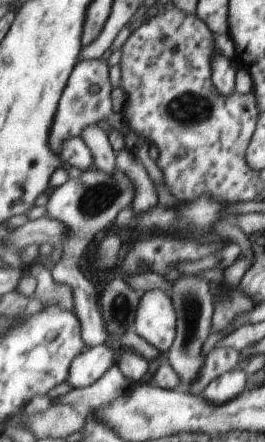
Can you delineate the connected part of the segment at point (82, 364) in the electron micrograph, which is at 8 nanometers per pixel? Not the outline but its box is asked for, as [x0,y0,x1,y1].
[67,345,114,389]

